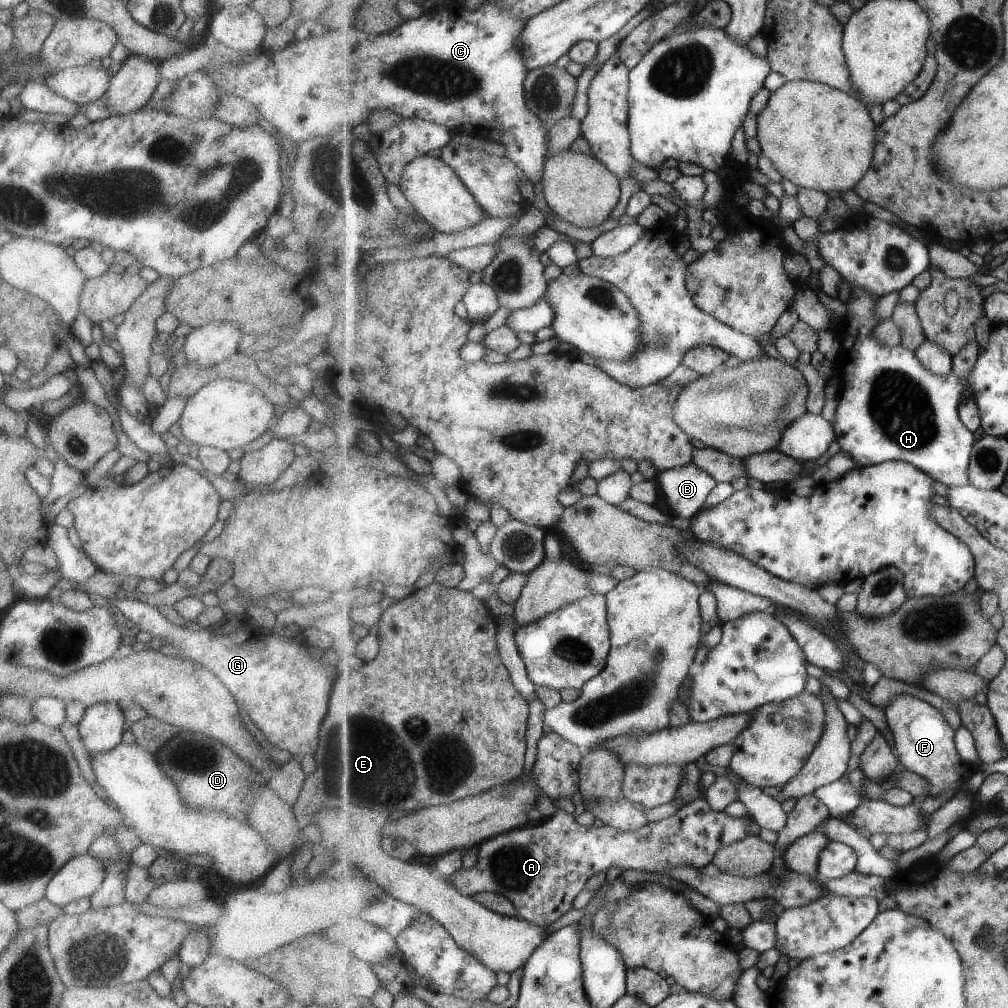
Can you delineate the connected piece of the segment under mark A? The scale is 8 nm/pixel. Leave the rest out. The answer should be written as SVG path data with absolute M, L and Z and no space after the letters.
M707 798L695 800L683 804L683 806L669 818L660 822L649 822L639 830L632 832L617 830L613 826L605 825L601 828L581 826L577 824L571 815L557 810L552 817L544 821L532 822L522 828L495 836L485 840L478 848L477 864L455 874L452 880L457 888L474 897L478 893L495 892L509 898L521 918L533 922L535 926L549 926L561 916L571 910L573 900L579 896L579 892L586 888L587 882L601 872L607 872L617 866L622 869L644 870L661 873L661 870L669 870L675 866L693 866L693 868L707 867L714 863L717 852L739 842L748 836L749 819L733 818L727 812L717 812L709 805Z

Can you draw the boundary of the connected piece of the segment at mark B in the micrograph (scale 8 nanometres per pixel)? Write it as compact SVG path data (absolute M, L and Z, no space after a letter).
M693 463L661 470L655 481L667 500L671 515L679 520L693 519L704 508L709 494L718 484L713 476Z

